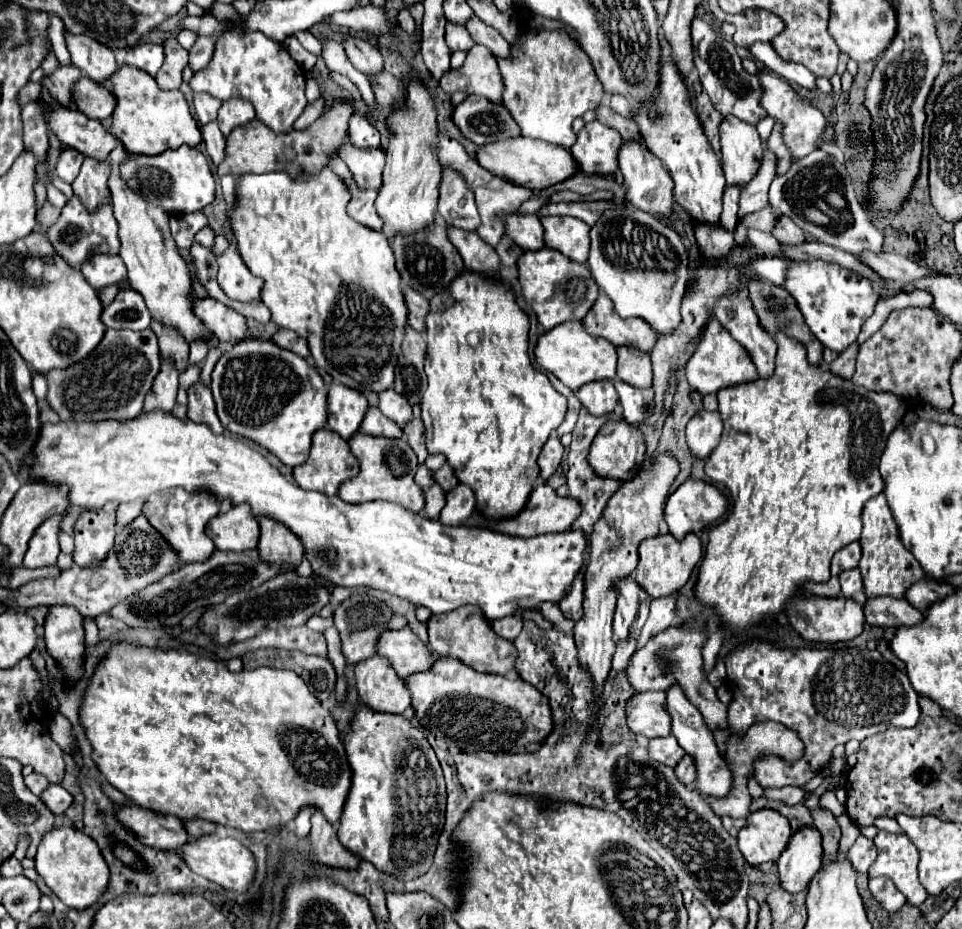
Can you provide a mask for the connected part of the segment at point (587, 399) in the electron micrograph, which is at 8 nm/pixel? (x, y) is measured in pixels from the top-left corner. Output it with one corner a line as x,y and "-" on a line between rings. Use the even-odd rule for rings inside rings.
610,379
586,383
586,387
580,387
576,391
580,403
592,413
592,415
606,415
612,413
618,405
618,395
614,389
614,383

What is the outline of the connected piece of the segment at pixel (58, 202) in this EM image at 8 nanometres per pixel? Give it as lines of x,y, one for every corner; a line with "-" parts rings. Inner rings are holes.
52,181
46,183
46,191
48,191
48,201
50,201
54,207
62,209
62,207
66,205
66,195
64,195
62,191
58,191
58,189
52,185

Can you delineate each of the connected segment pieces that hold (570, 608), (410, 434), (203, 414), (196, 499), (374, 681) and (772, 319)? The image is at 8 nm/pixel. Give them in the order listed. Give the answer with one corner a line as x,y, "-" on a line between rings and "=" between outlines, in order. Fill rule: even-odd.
578,573
578,579
574,579
574,587
566,599
562,599
560,609
566,619
580,621
582,619
582,599
584,599
584,583
582,583
582,573
=
412,419
412,423
408,423
408,427
404,429
404,435
406,435
410,447
416,451
418,463
422,465
428,457
428,451
426,451
426,445
424,445
424,425
422,425
422,421
=
194,383
188,389
188,417
194,423
208,425
216,435
224,433
224,427
216,415
212,393
210,393
210,389
202,387
202,383
=
160,491
158,495
150,495
142,507
142,515
174,549
180,565
204,563
216,549
204,529
206,523
218,515
218,503
214,503
214,499
206,499
206,495
186,495
186,491
=
380,655
358,663
354,667
354,677
358,697
366,707
378,713
402,715
410,705
410,693
404,681
=
750,281
748,283
748,289
750,289
750,301
752,301
752,307
760,319
760,325
774,337
776,331
782,331
786,333
788,337
796,339
798,343
802,343
806,347
806,355
808,355
808,361
812,365
820,365
822,363
822,345
818,343
818,339
814,339
812,331
808,329
808,325
804,323
804,317
798,309
798,303
796,299
784,289
784,287
778,287
778,285
772,285
768,281

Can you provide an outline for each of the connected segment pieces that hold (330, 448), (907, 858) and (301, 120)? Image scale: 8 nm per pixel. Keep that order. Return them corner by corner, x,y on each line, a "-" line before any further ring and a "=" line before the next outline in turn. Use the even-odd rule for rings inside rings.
318,429
312,435
312,449
310,449
310,455
308,455
306,463
292,469
294,481
302,489
316,489
316,491
322,491
326,495
336,495
340,483
354,477
356,473
358,473
358,461
350,453
348,443
338,433
334,433
330,429
=
878,831
874,843
878,849
878,859
868,869
868,877
890,877
906,901
914,907
920,907
928,893
918,881
918,849
904,833
894,835
=
318,99
318,101
312,103
312,105
306,105
304,113
296,119
294,129
304,129
304,127
310,125
314,119
318,119
318,115
320,115
322,111
324,111
324,99

